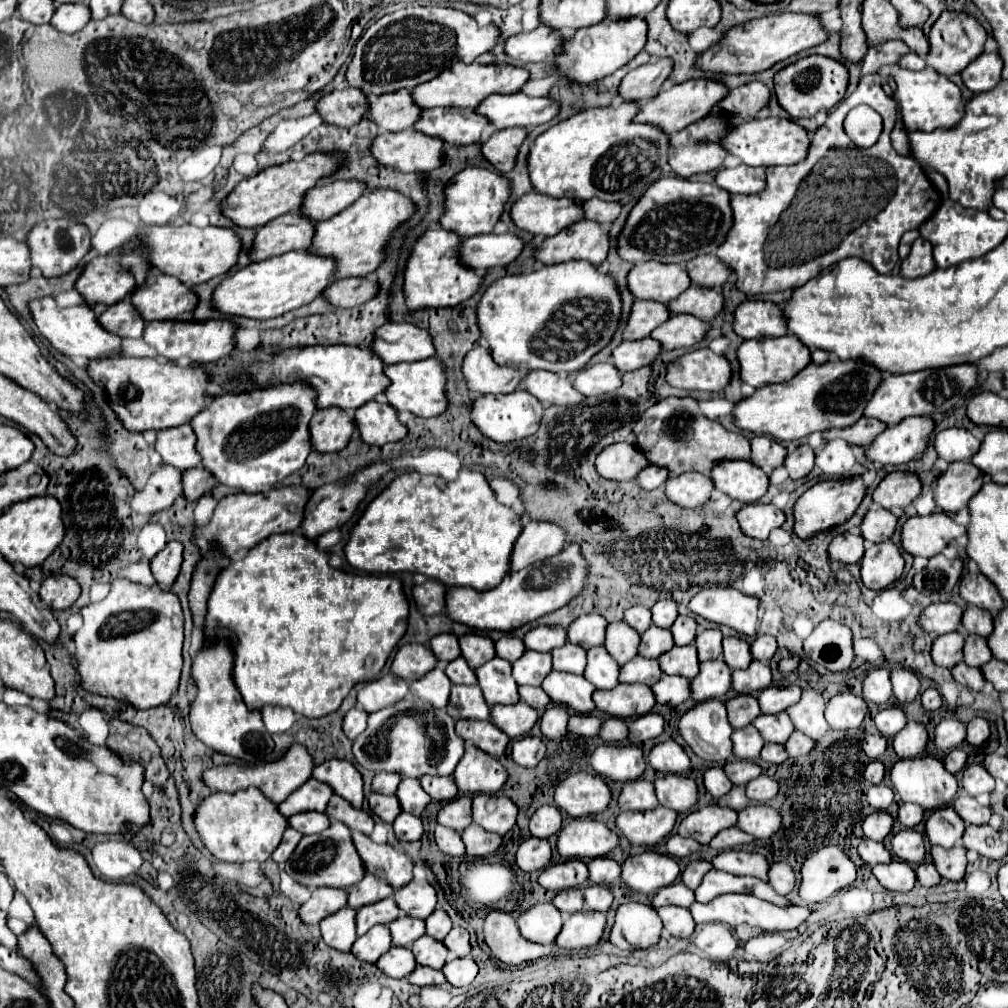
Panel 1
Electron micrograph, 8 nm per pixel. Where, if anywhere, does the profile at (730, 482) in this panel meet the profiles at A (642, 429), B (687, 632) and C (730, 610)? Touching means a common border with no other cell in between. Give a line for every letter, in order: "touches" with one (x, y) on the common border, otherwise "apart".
A: touches (726, 460)
B: apart
C: apart

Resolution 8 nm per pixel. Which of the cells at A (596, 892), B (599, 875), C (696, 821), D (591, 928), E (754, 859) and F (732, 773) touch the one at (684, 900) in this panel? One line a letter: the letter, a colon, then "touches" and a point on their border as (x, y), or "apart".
A: apart
B: apart
C: apart
D: apart
E: apart
F: apart

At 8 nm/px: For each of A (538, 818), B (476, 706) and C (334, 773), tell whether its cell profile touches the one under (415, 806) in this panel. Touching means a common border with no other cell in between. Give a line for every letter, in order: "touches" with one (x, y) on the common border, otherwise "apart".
A: apart
B: apart
C: apart

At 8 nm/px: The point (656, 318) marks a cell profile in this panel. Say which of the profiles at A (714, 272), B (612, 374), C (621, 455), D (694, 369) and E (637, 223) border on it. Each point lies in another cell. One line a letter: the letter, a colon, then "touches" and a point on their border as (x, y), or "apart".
A: apart
B: apart
C: apart
D: apart
E: apart

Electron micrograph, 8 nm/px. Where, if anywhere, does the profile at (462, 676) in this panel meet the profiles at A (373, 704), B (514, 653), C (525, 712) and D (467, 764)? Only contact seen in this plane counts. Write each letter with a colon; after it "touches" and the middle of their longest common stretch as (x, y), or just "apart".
A: apart
B: apart
C: apart
D: apart

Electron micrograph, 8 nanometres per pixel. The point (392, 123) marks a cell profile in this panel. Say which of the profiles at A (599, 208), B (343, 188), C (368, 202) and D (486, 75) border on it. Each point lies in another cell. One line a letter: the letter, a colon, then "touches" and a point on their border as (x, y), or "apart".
A: apart
B: apart
C: apart
D: touches (413, 100)

